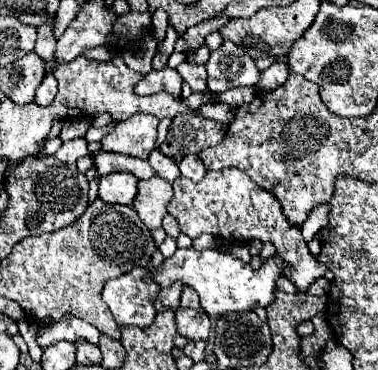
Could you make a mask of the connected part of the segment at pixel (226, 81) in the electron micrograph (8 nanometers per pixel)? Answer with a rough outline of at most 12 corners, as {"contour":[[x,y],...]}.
{"contour":[[243,47],[211,51],[207,89],[253,87],[259,69]]}

